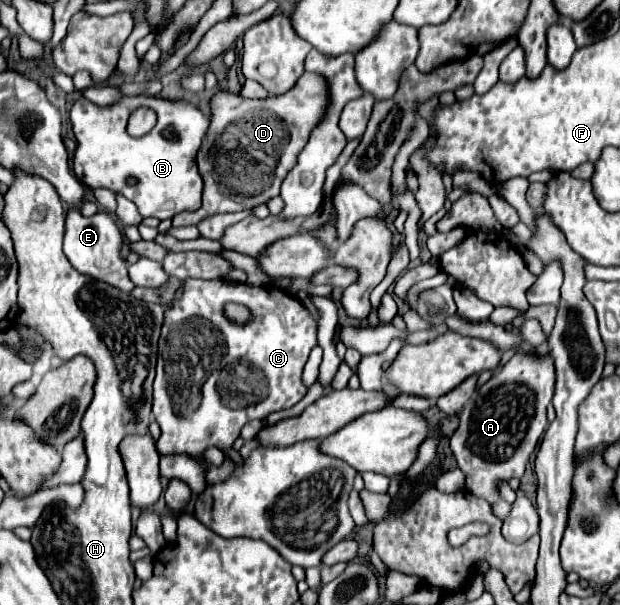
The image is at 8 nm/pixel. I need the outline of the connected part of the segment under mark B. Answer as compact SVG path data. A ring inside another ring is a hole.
M139 95L139 97L123 97L113 105L99 107L91 101L77 99L71 109L71 123L73 133L77 139L77 149L73 155L73 173L75 177L89 189L111 189L115 193L125 195L129 201L133 201L143 217L157 217L157 219L171 219L173 215L181 211L197 211L203 195L203 179L197 169L197 151L203 143L203 135L209 127L209 117L201 113L201 109L189 101L171 101L163 99L161 95ZM137 107L151 107L157 113L157 125L151 133L145 137L131 137L127 133L127 119L133 109ZM133 177L137 183L129 185L127 179Z

